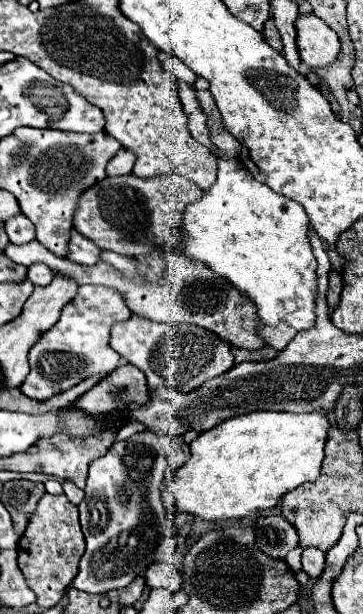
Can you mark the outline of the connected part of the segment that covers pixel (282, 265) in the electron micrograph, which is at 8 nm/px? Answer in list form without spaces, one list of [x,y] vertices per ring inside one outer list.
[[[219,158],[219,178],[203,194],[199,202],[187,206],[183,216],[183,238],[177,252],[191,260],[205,262],[213,272],[233,282],[247,298],[251,298],[259,310],[259,318],[267,326],[285,322],[297,332],[315,326],[315,286],[317,286],[317,262],[307,238],[309,218],[301,204],[289,200],[269,186],[257,182],[239,160]]]

